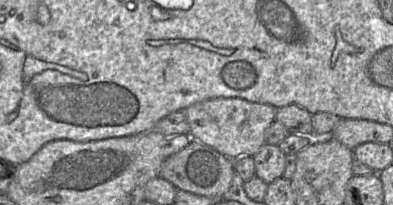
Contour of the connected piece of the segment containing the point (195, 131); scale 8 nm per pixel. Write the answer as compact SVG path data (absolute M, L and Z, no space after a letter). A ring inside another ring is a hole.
M238 97L213 98L184 109L192 141L209 145L229 159L255 155L266 144L266 131L276 120L277 109L271 104L251 102Z

